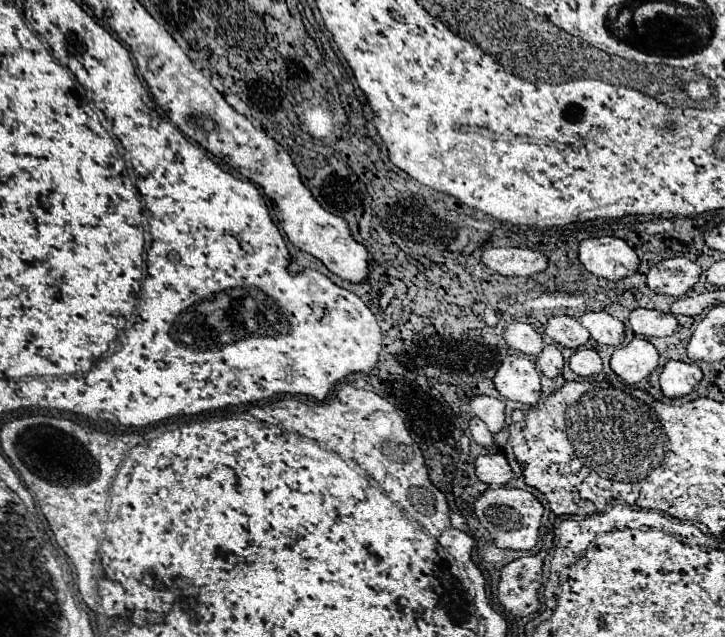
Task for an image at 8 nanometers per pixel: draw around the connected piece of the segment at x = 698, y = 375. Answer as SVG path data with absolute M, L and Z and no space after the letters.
M668 360L660 374L660 388L666 398L684 398L702 380L702 370L696 364Z

